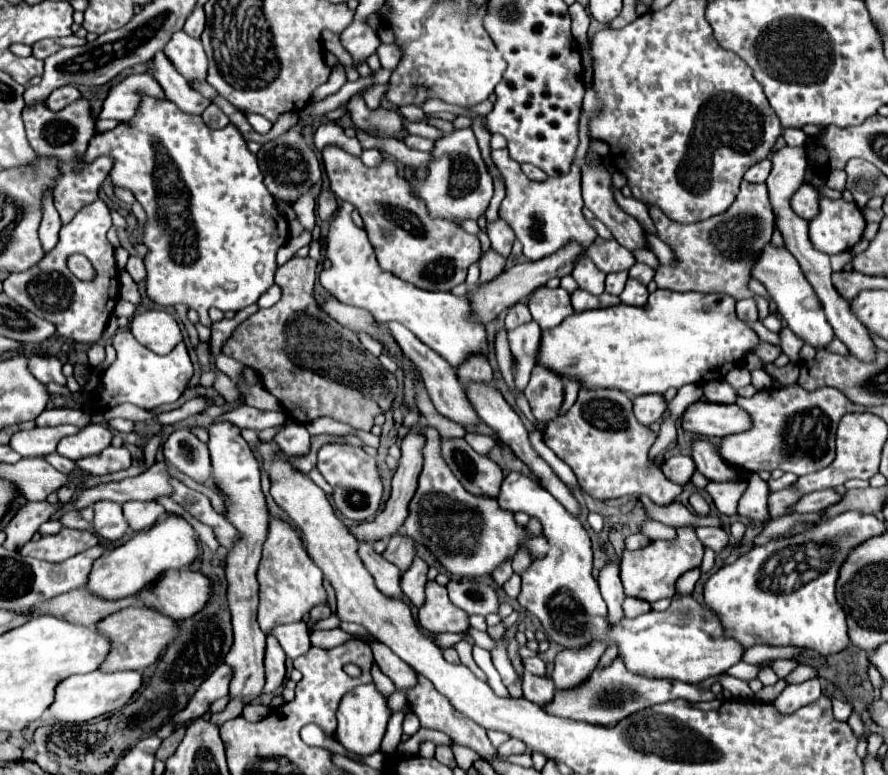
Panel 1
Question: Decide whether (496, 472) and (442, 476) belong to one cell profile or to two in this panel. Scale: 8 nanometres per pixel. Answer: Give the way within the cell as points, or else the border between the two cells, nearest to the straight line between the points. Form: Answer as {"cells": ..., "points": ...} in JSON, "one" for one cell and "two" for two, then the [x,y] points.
{"cells":"two","points":[[441,438],[440,450],[443,458],[458,478],[458,481],[466,488],[466,491],[477,496],[488,496],[497,500]]}

